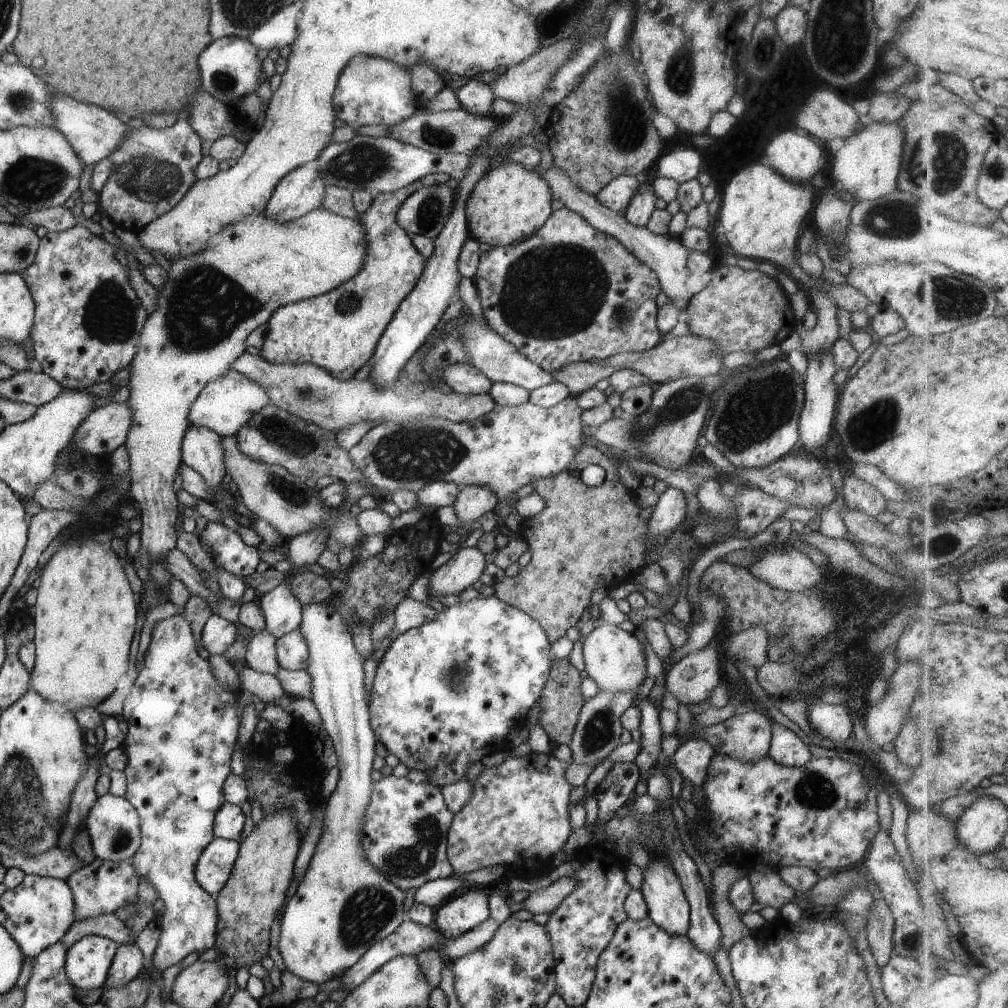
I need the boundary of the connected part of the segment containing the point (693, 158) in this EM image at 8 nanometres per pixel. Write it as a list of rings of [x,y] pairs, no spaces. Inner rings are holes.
[[[693,148],[666,149],[656,161],[657,177],[673,179],[681,184],[700,172],[700,152]]]

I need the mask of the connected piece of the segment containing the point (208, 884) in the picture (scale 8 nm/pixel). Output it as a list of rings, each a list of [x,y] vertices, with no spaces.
[[[213,837],[203,848],[194,866],[194,877],[207,894],[215,896],[221,890],[229,878],[238,848],[236,840],[219,837]]]

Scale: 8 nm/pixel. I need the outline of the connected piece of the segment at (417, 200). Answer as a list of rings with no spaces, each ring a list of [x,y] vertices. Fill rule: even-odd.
[[[452,183],[432,184],[411,192],[396,212],[397,224],[407,236],[423,235],[433,239],[443,228],[453,208]]]

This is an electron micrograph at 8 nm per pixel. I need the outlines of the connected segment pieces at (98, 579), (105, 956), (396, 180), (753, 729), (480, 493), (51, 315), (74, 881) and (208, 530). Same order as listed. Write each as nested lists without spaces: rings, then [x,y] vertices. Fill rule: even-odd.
[[[71,537],[67,546],[62,546],[48,558],[48,561],[43,565],[41,574],[39,574],[36,581],[36,600],[33,604],[33,628],[34,634],[32,638],[33,646],[35,649],[35,664],[33,664],[33,670],[31,670],[31,679],[28,684],[41,698],[60,704],[69,710],[69,712],[75,712],[77,708],[95,708],[97,704],[103,702],[114,690],[116,690],[115,684],[120,676],[127,672],[127,662],[129,662],[129,644],[131,644],[131,638],[135,634],[135,620],[137,620],[137,606],[136,600],[133,599],[133,592],[129,587],[129,582],[123,573],[121,564],[117,562],[118,557],[109,548],[108,544],[97,544],[93,540],[81,540],[81,542],[73,542],[76,537]]]
[[[99,935],[82,936],[66,950],[67,980],[83,990],[102,988],[117,947],[116,942]]]
[[[355,135],[344,143],[329,142],[314,161],[323,184],[344,188],[350,193],[365,188],[374,196],[393,192],[433,173],[447,173],[455,178],[465,172],[469,157],[463,153],[430,153],[387,136]]]
[[[750,710],[743,714],[735,714],[729,717],[719,724],[711,725],[699,732],[691,732],[689,737],[689,730],[683,728],[674,729],[675,740],[679,740],[678,744],[689,740],[690,738],[701,738],[705,742],[709,742],[714,747],[714,752],[723,756],[729,756],[733,760],[741,760],[745,762],[753,762],[753,760],[759,760],[768,754],[769,742],[770,742],[770,726],[772,725],[772,719],[766,714],[761,712]]]
[[[469,485],[461,487],[452,507],[457,520],[465,524],[477,520],[485,512],[493,511],[497,503],[497,496],[489,492],[489,488]]]
[[[76,223],[75,226],[67,228],[67,230],[59,232],[49,232],[40,238],[33,262],[20,275],[24,277],[28,288],[31,290],[32,299],[35,305],[32,332],[29,338],[32,340],[31,354],[39,362],[41,373],[55,380],[61,388],[68,390],[81,390],[88,386],[93,386],[95,383],[107,382],[115,372],[128,366],[135,356],[137,350],[137,340],[141,336],[141,328],[147,320],[147,313],[142,308],[140,300],[137,298],[135,291],[131,288],[129,280],[127,280],[127,267],[125,262],[119,258],[119,251],[113,245],[105,242],[102,237],[93,235],[81,223]]]
[[[97,857],[93,862],[77,868],[65,880],[73,895],[73,916],[75,920],[87,920],[101,914],[111,914],[117,908],[123,908],[125,904],[135,902],[137,896],[137,873],[130,859],[120,863],[110,863],[99,860]]]
[[[208,521],[198,534],[199,544],[215,566],[237,578],[254,572],[259,560],[255,547],[244,544],[235,532],[218,521]]]

